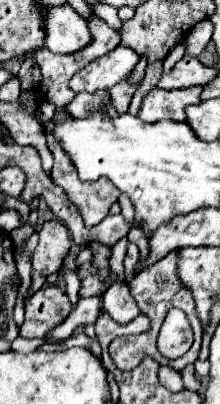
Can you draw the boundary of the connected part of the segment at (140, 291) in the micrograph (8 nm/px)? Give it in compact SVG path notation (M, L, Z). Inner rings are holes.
M172 251L170 255L166 255L164 259L160 259L158 263L154 263L148 271L142 271L140 275L136 275L136 277L128 283L128 285L130 285L130 293L132 293L132 297L136 299L140 311L150 317L150 321L152 321L152 331L150 331L148 335L144 335L144 339L138 339L138 345L136 345L136 339L134 339L134 349L132 349L132 345L130 345L130 347L126 345L124 351L118 351L116 347L110 351L114 363L116 363L120 369L132 369L130 365L136 365L144 355L150 355L150 357L154 357L160 365L168 365L168 367L172 367L172 369L176 369L176 371L182 371L188 363L194 363L194 361L198 359L200 339L202 339L202 323L200 323L200 319L198 319L198 315L196 315L196 303L194 303L192 293L188 291L188 287L184 287L184 285L180 283L180 277L178 277L178 273L176 273L176 263L178 263L178 253ZM170 307L182 309L182 311L188 315L188 319L190 319L190 323L192 323L192 329L194 329L194 343L192 343L190 351L188 351L186 355L178 357L178 359L168 359L168 357L160 355L158 345L156 345L156 339L158 339L158 333L160 333L164 315L168 313ZM128 355L132 357L134 363L128 363Z

